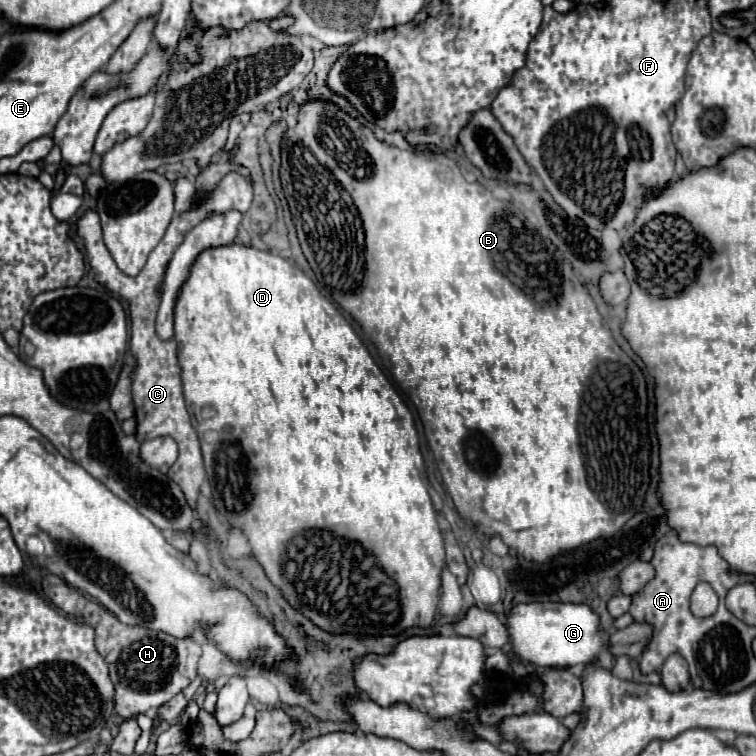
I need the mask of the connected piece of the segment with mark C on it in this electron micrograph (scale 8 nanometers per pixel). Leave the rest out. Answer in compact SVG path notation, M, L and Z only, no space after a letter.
M230 172L214 190L214 194L208 200L202 200L196 204L194 210L182 214L182 216L174 216L164 238L160 240L160 244L154 248L154 252L148 256L146 266L142 268L142 272L136 278L126 276L124 272L118 270L114 258L110 256L108 248L104 246L102 240L102 230L100 230L100 220L96 212L86 212L80 220L78 220L78 234L84 238L86 244L86 252L90 258L90 266L96 274L96 280L106 286L108 290L120 294L122 298L128 300L130 304L130 318L132 318L132 338L130 338L130 348L132 354L138 358L138 366L136 372L132 376L132 386L134 386L134 406L136 406L136 422L138 422L138 430L136 430L136 438L138 440L150 440L156 436L172 436L180 448L180 456L178 460L172 464L172 468L168 470L168 476L182 488L182 492L188 498L188 504L194 508L196 506L196 498L200 494L200 486L206 478L206 470L204 470L204 462L202 462L202 452L200 452L200 442L196 436L196 430L192 428L190 422L190 414L186 410L186 402L184 402L184 394L182 394L182 368L178 368L178 352L176 352L176 342L174 340L160 340L154 332L154 320L156 320L156 312L158 312L158 304L160 304L160 296L158 296L158 284L164 278L166 266L176 250L176 246L182 242L182 236L196 226L200 220L204 220L206 216L210 216L212 212L228 212L228 210L238 210L238 212L246 212L250 208L252 202L252 186L250 182L238 174L238 172Z

